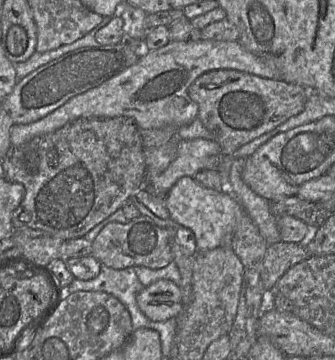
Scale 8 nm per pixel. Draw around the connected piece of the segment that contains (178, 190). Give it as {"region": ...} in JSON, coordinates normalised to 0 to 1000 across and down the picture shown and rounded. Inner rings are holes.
{"region":[[[579,492],[534,497],[490,547],[507,608],[531,628],[564,633],[585,658],[588,700],[687,683],[687,669],[728,597],[716,561],[687,536],[615,522]]]}

